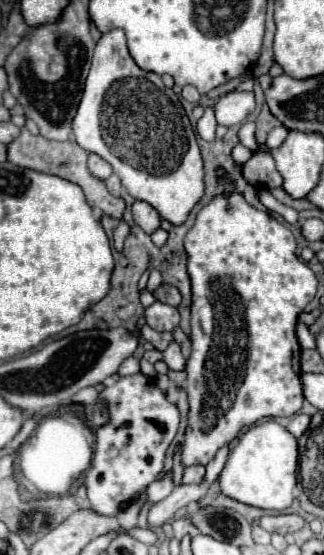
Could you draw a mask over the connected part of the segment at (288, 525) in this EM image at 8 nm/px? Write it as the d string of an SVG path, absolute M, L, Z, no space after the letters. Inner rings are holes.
M266 515L260 519L260 527L264 527L270 533L294 533L298 529L302 529L304 519L300 515Z

